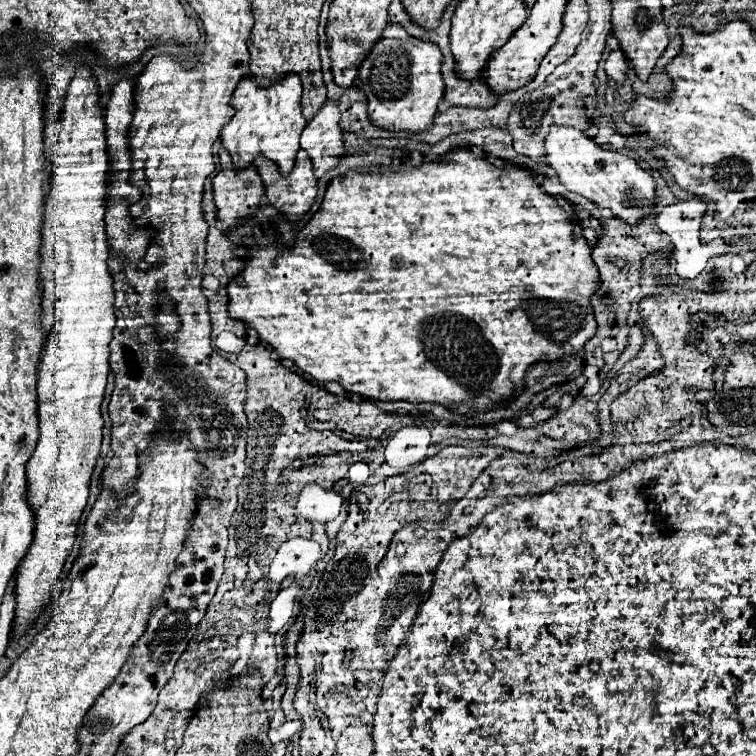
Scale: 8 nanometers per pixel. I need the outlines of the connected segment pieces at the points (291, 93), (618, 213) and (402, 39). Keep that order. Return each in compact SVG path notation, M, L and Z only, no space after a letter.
M288 74L280 82L260 90L254 86L254 78L246 76L236 88L230 106L234 108L232 120L222 130L222 146L230 152L234 170L244 170L254 164L258 156L264 156L276 162L282 176L288 176L294 168L296 154L300 150L300 130L304 130L306 122L300 110L302 84L300 78Z
M552 126L546 138L548 164L556 170L560 182L576 194L592 200L600 208L612 210L614 218L624 220L626 224L638 224L646 216L658 214L654 206L660 206L656 194L656 182L650 172L638 166L632 156L620 152L608 152L600 148L592 138L580 130Z
M388 24L380 42L360 66L360 84L368 98L368 118L374 126L392 132L426 132L432 128L438 102L444 96L440 78L442 54L436 46L406 34L400 24Z

